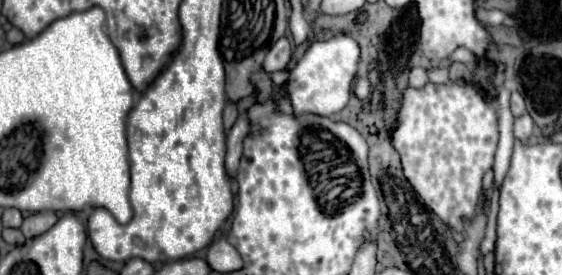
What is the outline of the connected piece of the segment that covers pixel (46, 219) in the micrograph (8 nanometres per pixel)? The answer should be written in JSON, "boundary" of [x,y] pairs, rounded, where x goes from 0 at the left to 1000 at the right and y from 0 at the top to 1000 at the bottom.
{"boundary":[[[78,767],[78,775],[60,775],[50,782],[36,825],[36,840],[43,847],[43,862],[68,862],[71,847],[82,847],[93,818],[100,818],[103,782],[93,767]]]}

